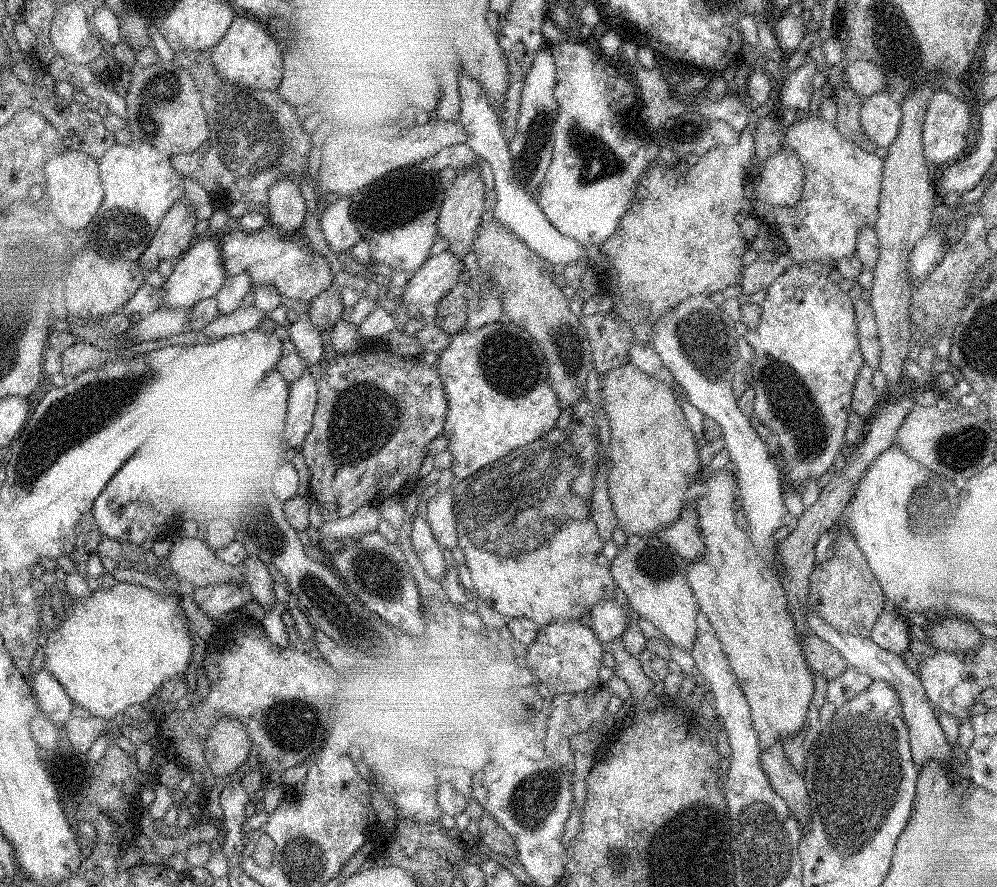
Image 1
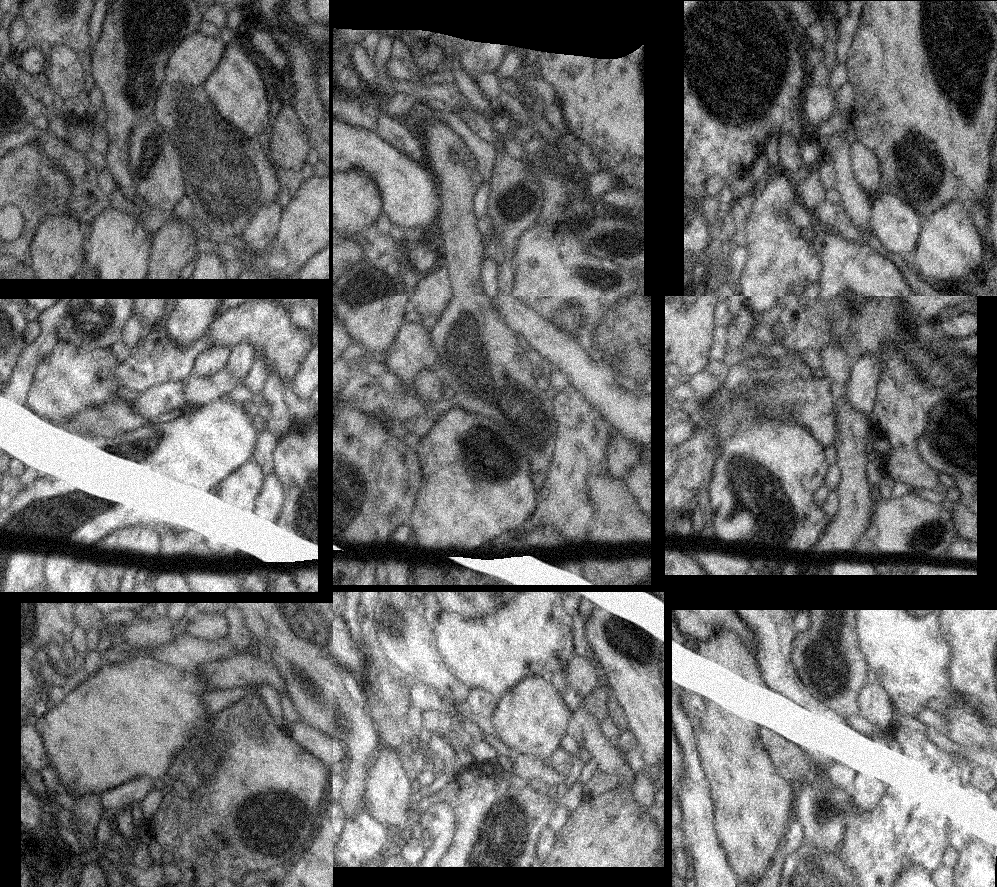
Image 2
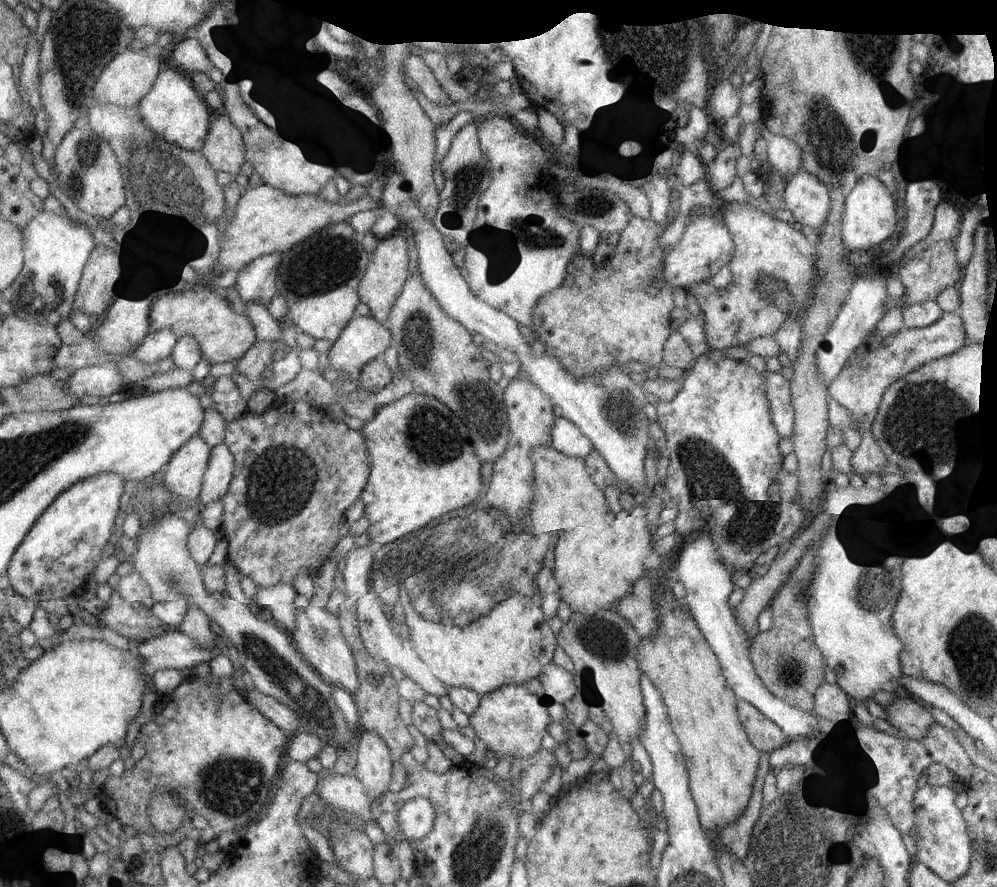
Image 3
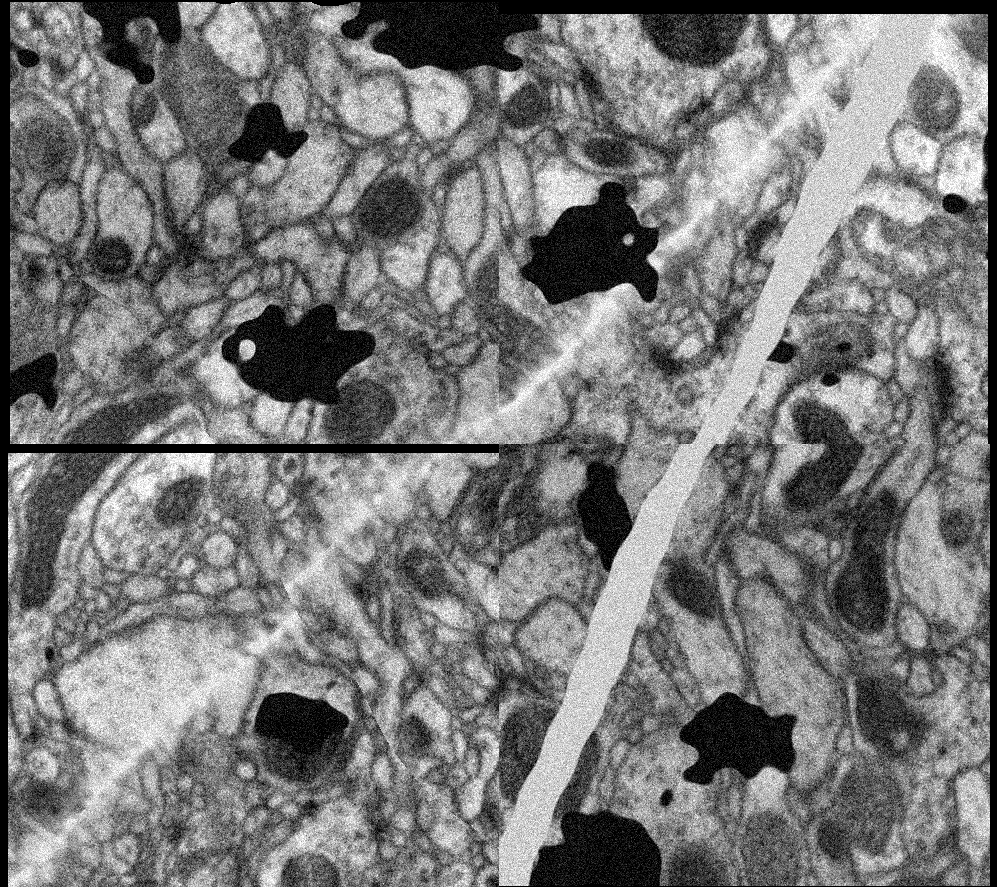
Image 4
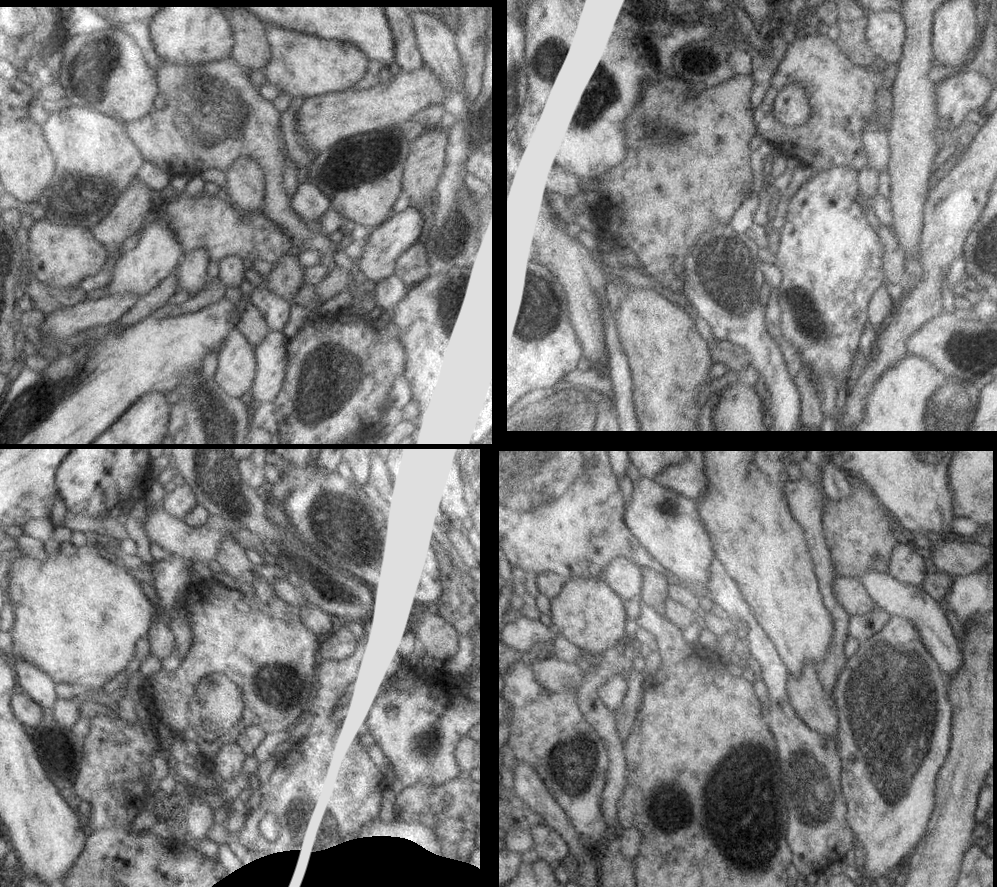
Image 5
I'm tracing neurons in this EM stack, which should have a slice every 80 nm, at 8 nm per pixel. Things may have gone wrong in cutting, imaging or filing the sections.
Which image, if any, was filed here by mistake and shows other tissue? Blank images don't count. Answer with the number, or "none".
none

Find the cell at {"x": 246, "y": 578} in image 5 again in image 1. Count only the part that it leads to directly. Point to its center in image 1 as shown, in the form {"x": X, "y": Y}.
{"x": 259, "y": 582}

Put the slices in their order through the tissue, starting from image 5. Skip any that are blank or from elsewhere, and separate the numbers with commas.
5, 1, 3, 2, 4

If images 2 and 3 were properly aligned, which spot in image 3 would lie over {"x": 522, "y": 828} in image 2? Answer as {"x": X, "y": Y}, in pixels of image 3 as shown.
{"x": 508, "y": 821}

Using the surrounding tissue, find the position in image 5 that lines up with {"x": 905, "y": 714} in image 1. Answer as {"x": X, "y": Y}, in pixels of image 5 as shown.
{"x": 933, "y": 644}

